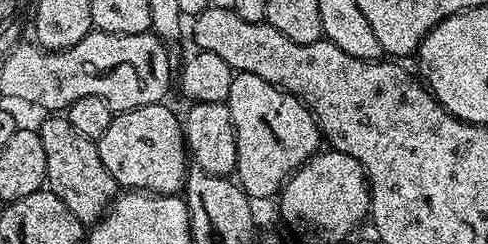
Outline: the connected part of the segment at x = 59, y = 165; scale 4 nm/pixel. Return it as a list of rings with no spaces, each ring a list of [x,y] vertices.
[[[45,116],[41,126],[39,125],[39,133],[43,140],[43,153],[47,155],[47,176],[45,177],[47,189],[55,196],[59,196],[59,200],[63,200],[63,204],[67,204],[69,211],[81,223],[96,222],[104,215],[107,207],[119,193],[117,181],[111,176],[111,172],[107,172],[107,168],[103,168],[103,160],[99,160],[96,141],[81,135],[65,116]]]

